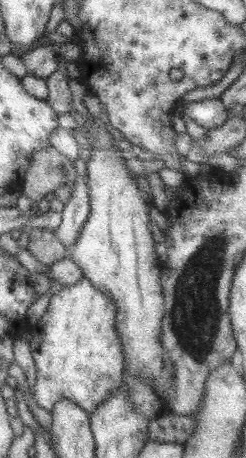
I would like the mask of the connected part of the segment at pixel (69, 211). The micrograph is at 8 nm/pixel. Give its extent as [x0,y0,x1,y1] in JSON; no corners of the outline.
[53,182,90,251]

